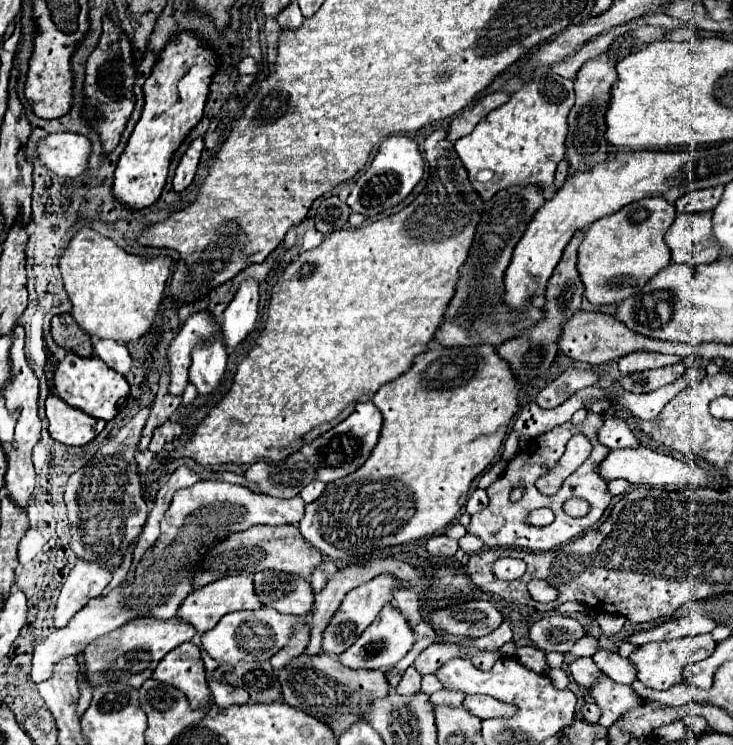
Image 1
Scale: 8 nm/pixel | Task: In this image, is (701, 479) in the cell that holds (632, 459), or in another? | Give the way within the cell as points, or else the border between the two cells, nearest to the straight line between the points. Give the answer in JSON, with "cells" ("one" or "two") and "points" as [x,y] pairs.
{"cells":"one","points":[[667,471]]}

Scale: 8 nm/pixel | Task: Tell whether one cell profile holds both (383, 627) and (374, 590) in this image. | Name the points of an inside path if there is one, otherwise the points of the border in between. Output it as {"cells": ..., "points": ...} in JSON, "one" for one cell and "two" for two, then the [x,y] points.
{"cells":"two","points":[[350,648],[364,633],[364,630],[367,630],[368,626],[371,626],[372,622],[376,621],[382,608],[387,605],[393,605]]}

